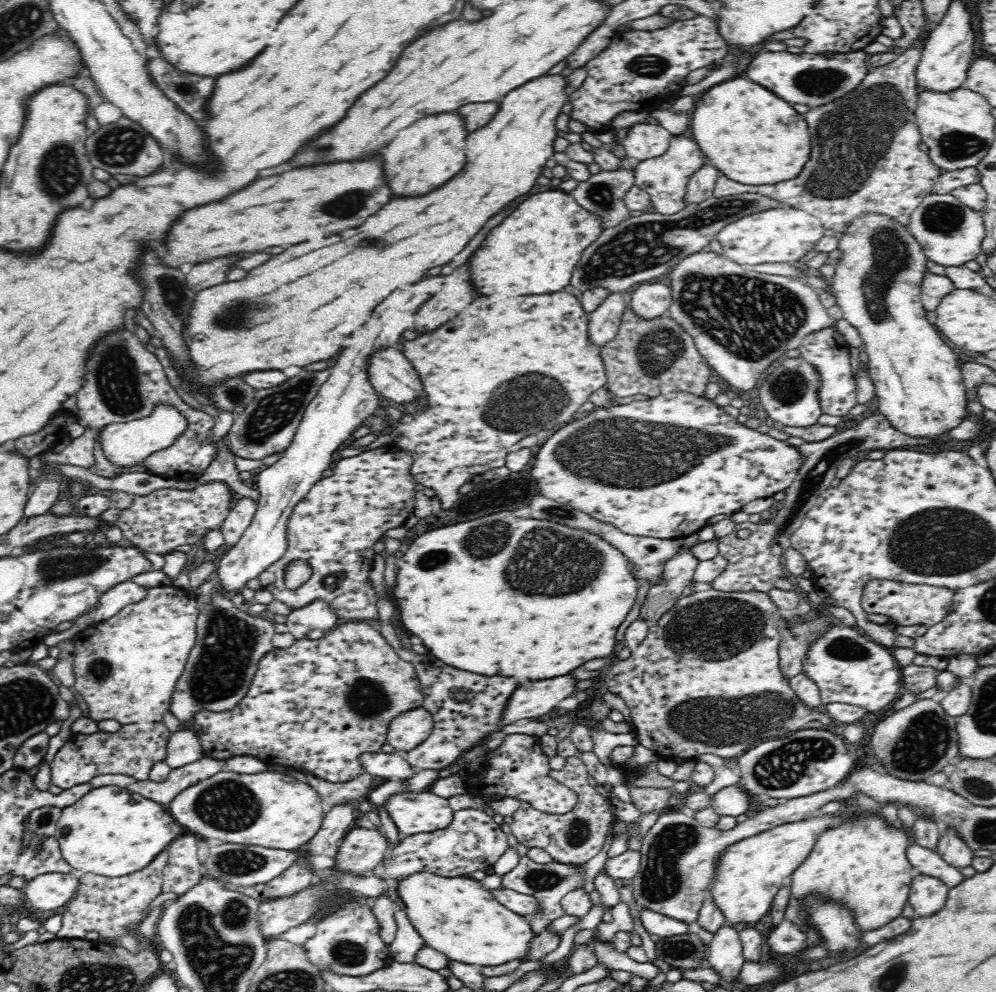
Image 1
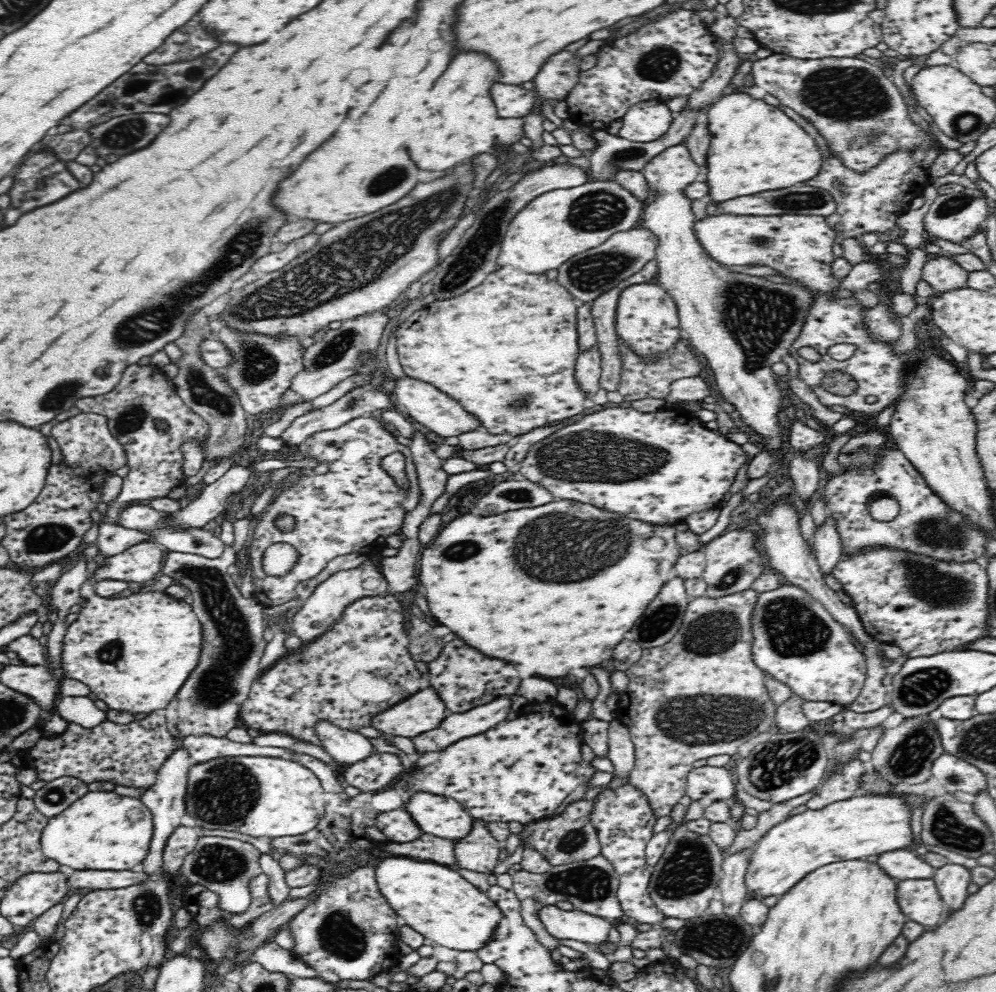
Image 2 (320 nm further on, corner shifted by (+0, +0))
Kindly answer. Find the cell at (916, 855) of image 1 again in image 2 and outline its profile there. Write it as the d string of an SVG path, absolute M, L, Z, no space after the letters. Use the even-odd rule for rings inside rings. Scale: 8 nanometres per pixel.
M908 850L886 852L876 862L878 866L882 866L882 870L886 870L886 874L890 874L890 877L898 882L909 879L933 879L935 876L935 869L930 863L920 860Z

